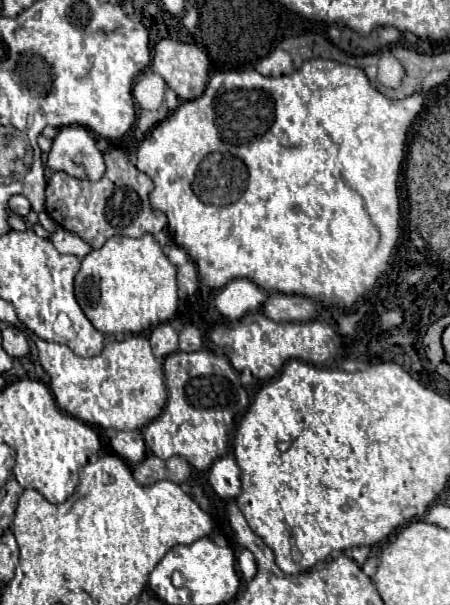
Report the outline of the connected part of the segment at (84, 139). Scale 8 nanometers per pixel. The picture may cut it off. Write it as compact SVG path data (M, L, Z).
M70 125L58 129L46 165L76 179L98 181L104 175L104 159L88 129Z

